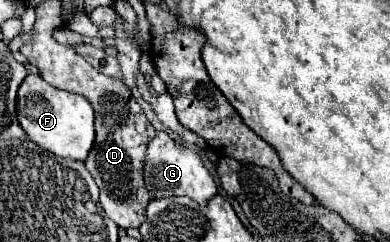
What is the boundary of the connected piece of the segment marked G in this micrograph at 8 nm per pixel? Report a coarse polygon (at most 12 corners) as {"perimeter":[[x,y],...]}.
{"perimeter":[[166,132],[148,144],[144,182],[152,200],[216,196],[198,154]]}

